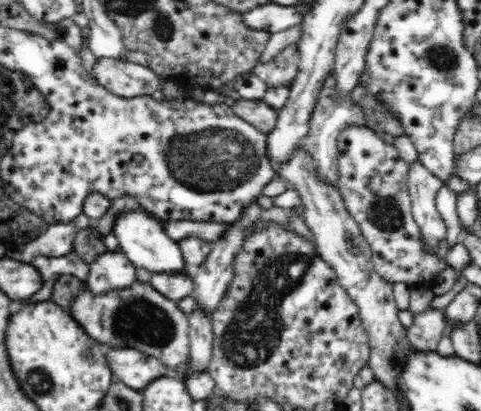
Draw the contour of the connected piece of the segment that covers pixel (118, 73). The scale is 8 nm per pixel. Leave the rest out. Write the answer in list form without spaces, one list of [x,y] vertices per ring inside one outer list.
[[[97,58],[92,77],[100,86],[121,97],[151,95],[162,88],[162,77],[150,67],[122,59]]]

